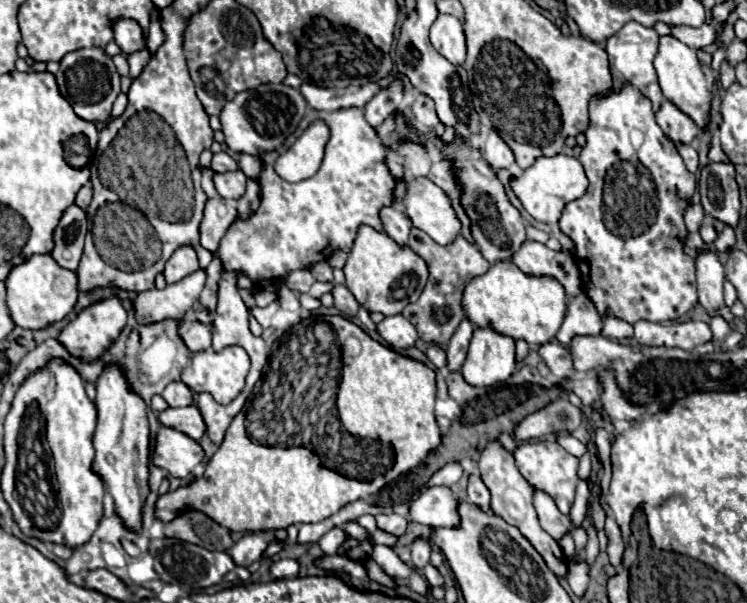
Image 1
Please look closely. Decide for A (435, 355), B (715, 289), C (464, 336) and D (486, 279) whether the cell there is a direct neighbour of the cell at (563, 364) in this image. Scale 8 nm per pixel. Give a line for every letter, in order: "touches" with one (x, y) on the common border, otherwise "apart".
A: apart
B: apart
C: apart
D: touches (543, 344)

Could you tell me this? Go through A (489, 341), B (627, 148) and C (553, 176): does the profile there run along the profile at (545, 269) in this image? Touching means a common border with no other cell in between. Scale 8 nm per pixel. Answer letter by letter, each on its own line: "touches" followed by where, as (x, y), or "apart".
A: apart
B: touches (579, 273)
C: apart

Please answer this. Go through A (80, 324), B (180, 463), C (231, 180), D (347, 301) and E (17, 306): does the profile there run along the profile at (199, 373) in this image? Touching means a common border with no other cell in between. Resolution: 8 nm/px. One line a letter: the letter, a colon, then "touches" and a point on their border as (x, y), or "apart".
A: apart
B: apart
C: apart
D: apart
E: apart

